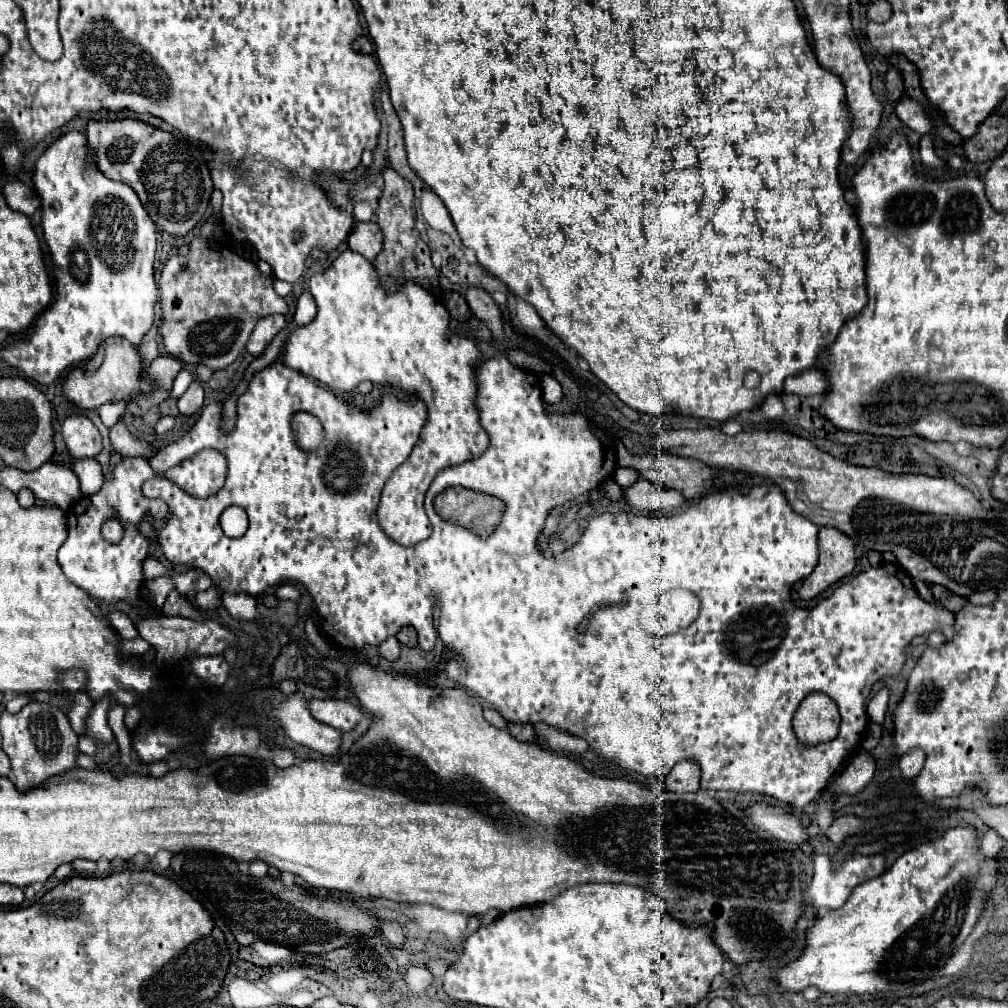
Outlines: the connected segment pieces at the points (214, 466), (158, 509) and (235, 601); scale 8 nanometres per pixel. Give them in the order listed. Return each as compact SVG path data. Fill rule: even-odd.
M201 450L193 458L167 470L165 476L195 498L219 492L227 478L227 460L217 450Z
M123 458L115 470L113 478L105 482L105 486L93 494L77 500L67 512L67 540L59 548L59 566L63 574L83 588L93 600L105 600L109 604L117 604L125 600L133 608L137 608L141 618L157 618L161 614L157 608L141 606L141 584L143 584L143 560L147 558L147 538L137 530L141 518L151 514L157 520L165 518L169 508L160 499L148 499L141 494L143 482L155 476L153 468L143 458ZM107 520L119 520L125 534L119 544L111 544L101 536L101 526Z
M223 594L221 596L223 606L235 620L259 620L255 598L245 596L245 594Z

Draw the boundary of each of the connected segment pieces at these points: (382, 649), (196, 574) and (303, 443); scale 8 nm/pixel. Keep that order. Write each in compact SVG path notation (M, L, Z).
M387 638L385 642L381 642L379 644L379 650L377 650L377 654L381 656L381 658L385 658L385 660L389 660L389 662L393 662L393 660L397 660L399 658L399 650L401 650L401 646L399 646L399 642L397 642L397 638Z
M189 570L185 574L169 574L175 584L177 584L177 592L183 598L189 598L189 592L199 592L199 590L209 590L211 588L211 578L207 578L203 572L199 570Z
M295 414L293 430L295 430L295 440L305 450L315 450L319 446L319 442L323 440L323 426L319 424L317 418Z

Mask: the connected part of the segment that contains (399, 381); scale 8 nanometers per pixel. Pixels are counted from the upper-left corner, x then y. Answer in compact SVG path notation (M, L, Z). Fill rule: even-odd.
M351 250L341 252L323 274L311 276L309 292L313 294L319 312L311 324L297 328L289 336L283 350L283 362L287 366L311 376L313 380L319 380L332 391L350 392L363 380L369 380L373 384L389 384L405 392L413 390L413 394L427 404L429 420L421 432L419 444L413 448L407 462L403 462L387 480L377 508L379 524L391 540L401 546L417 544L431 534L431 524L423 510L423 498L437 472L479 458L489 446L487 432L481 428L479 412L475 408L477 386L473 364L479 360L479 348L465 334L455 334L449 330L449 312L421 286L403 286L399 294L379 290L379 278L375 278L371 262Z

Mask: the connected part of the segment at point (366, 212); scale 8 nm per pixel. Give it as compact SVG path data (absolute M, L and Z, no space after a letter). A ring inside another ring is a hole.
M357 202L353 214L359 222L369 222L369 220L373 220L373 206L369 202Z

